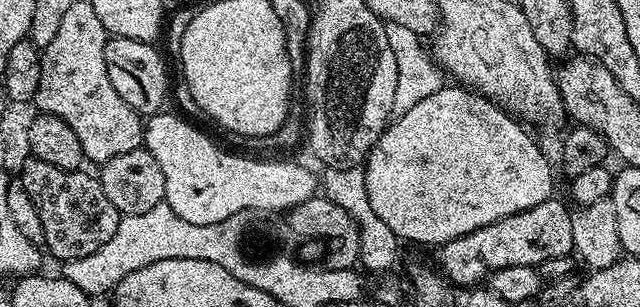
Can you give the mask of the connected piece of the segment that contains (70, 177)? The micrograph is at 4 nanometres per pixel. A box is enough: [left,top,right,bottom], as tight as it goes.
[19,158,122,262]

